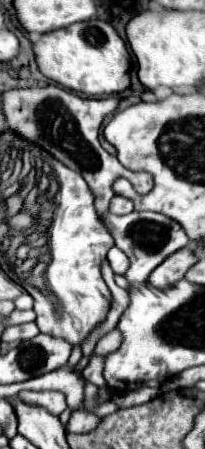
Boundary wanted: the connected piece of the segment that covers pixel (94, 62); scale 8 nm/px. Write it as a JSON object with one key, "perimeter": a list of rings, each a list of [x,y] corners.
{"perimeter":[[[86,20],[46,32],[32,44],[38,70],[60,86],[86,96],[118,94],[130,86],[130,54],[118,32],[104,20]]]}

